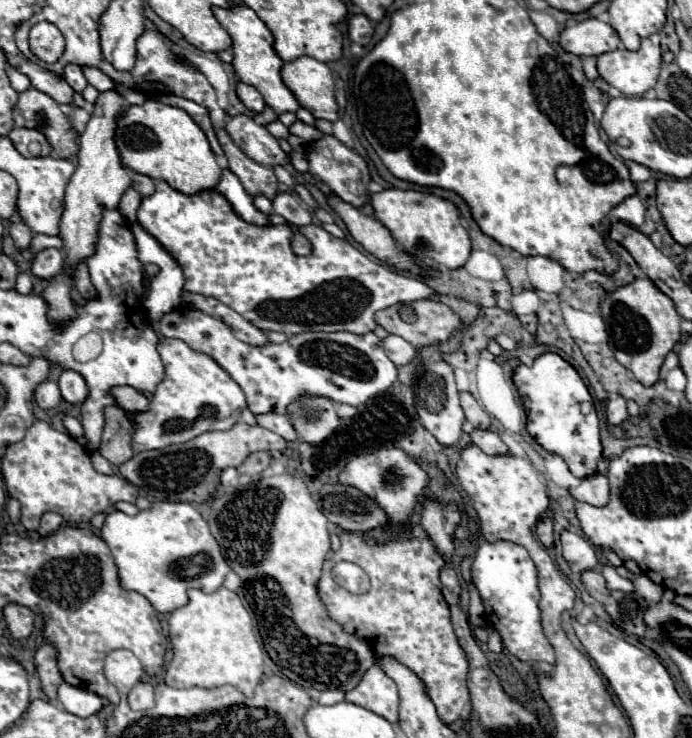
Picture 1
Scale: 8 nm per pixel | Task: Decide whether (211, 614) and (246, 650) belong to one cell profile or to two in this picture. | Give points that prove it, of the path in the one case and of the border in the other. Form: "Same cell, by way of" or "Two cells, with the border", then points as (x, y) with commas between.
Same cell, by way of (224, 637)

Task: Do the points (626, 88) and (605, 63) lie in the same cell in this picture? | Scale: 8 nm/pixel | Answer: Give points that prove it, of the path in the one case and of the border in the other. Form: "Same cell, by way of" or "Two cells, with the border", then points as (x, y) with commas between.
Same cell, by way of (618, 75)

